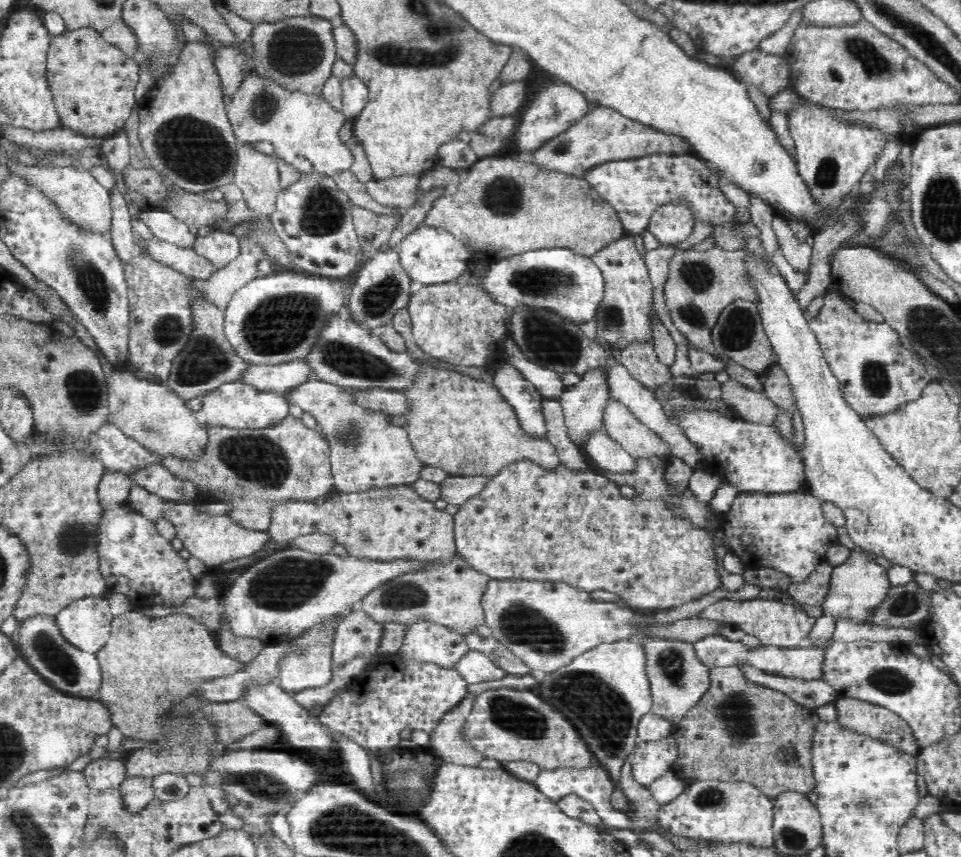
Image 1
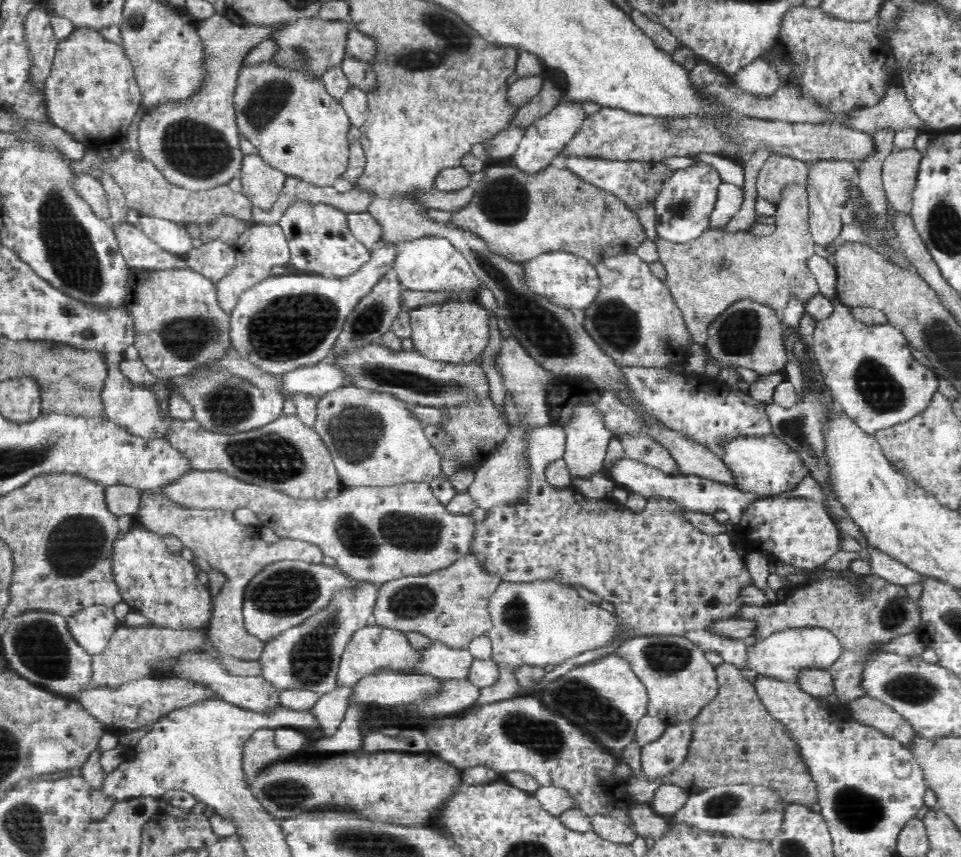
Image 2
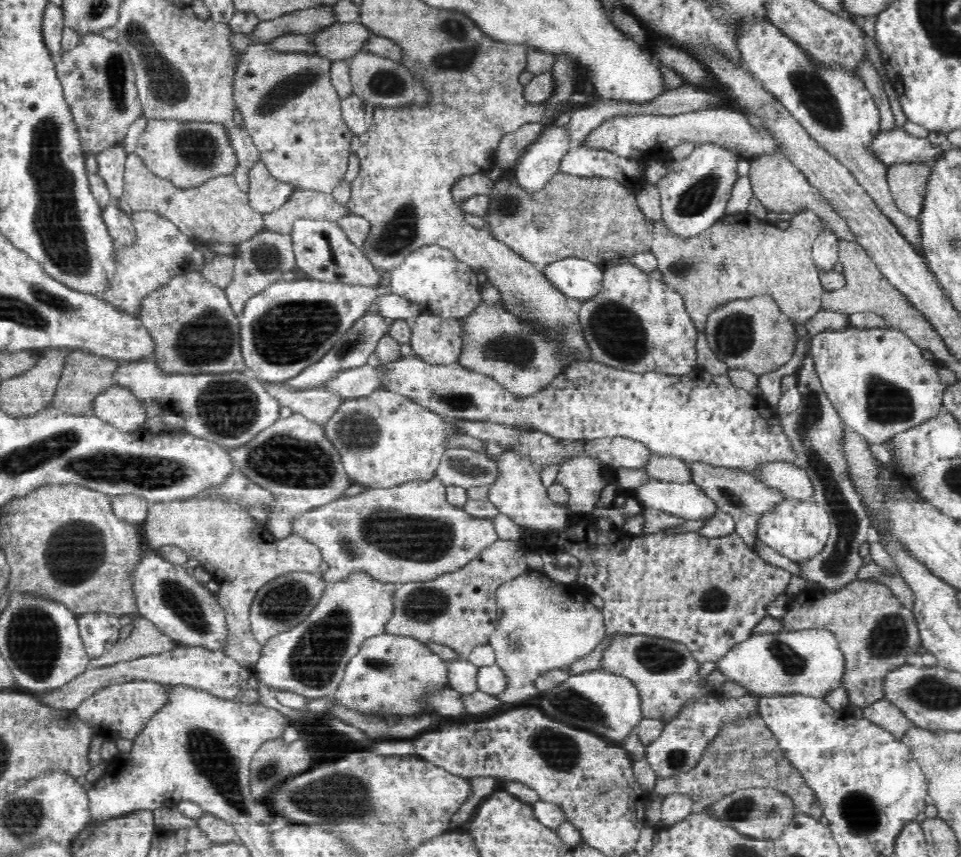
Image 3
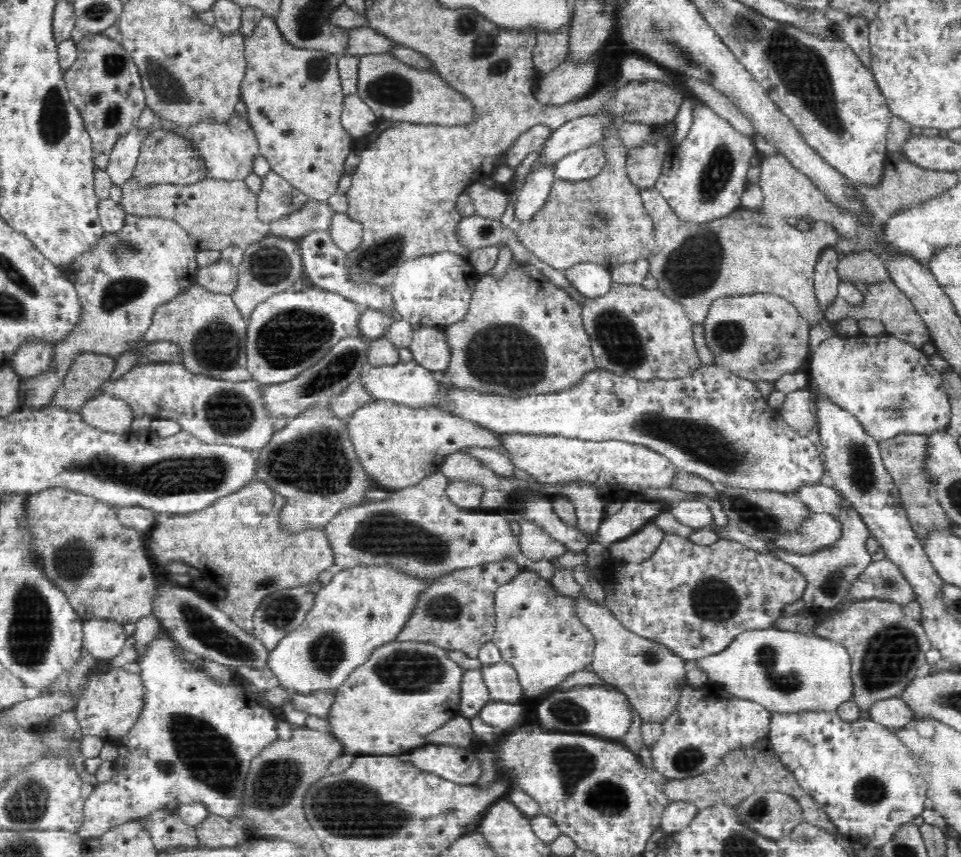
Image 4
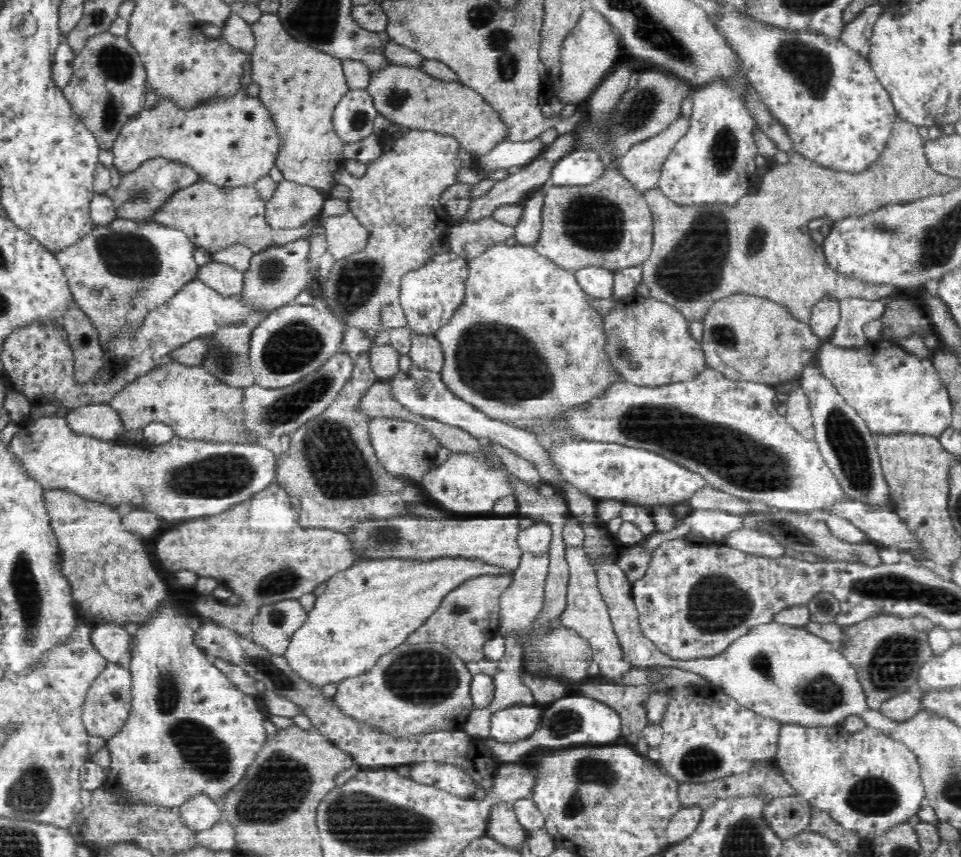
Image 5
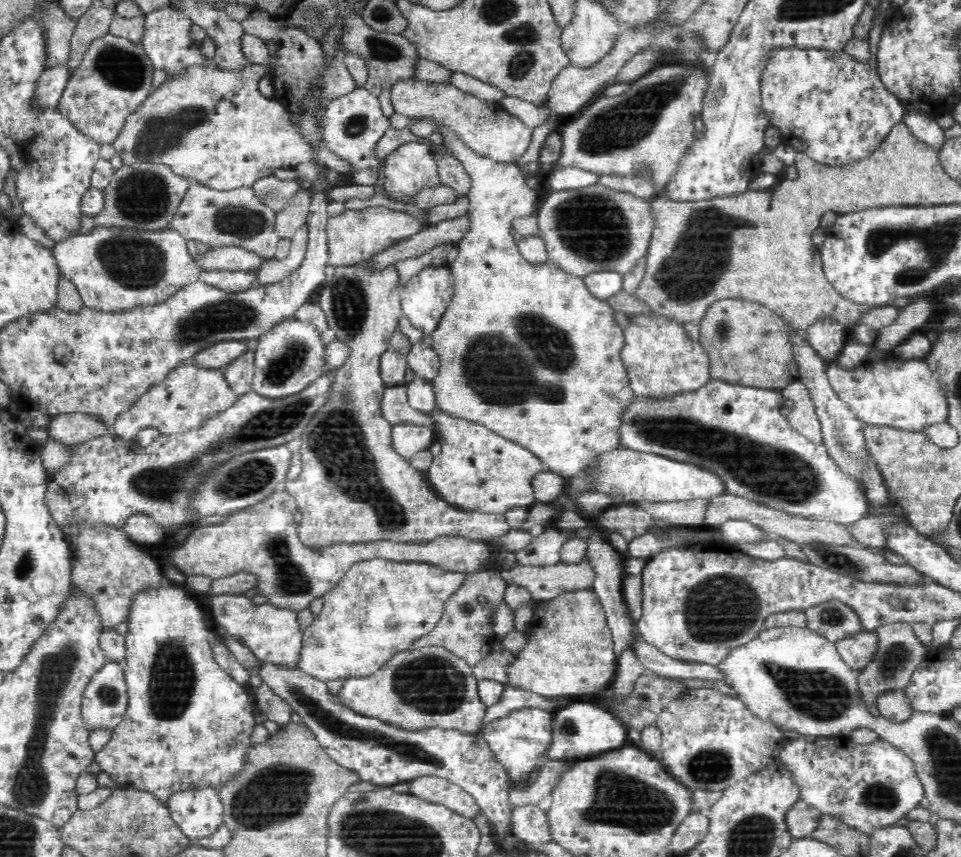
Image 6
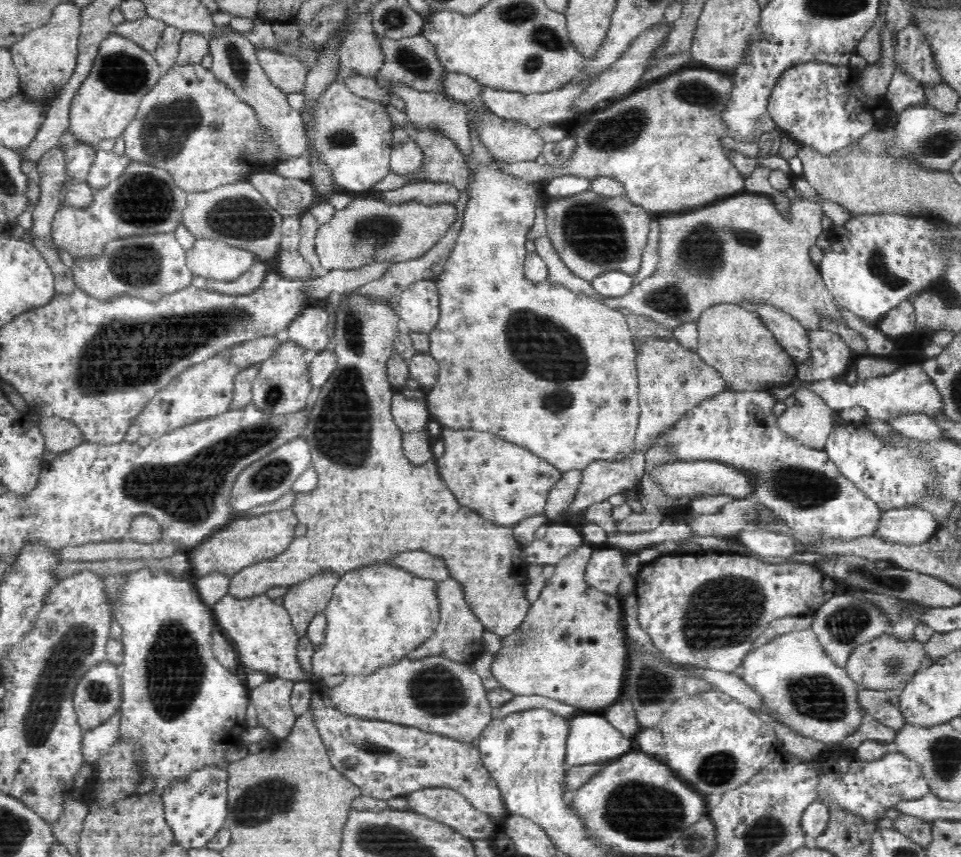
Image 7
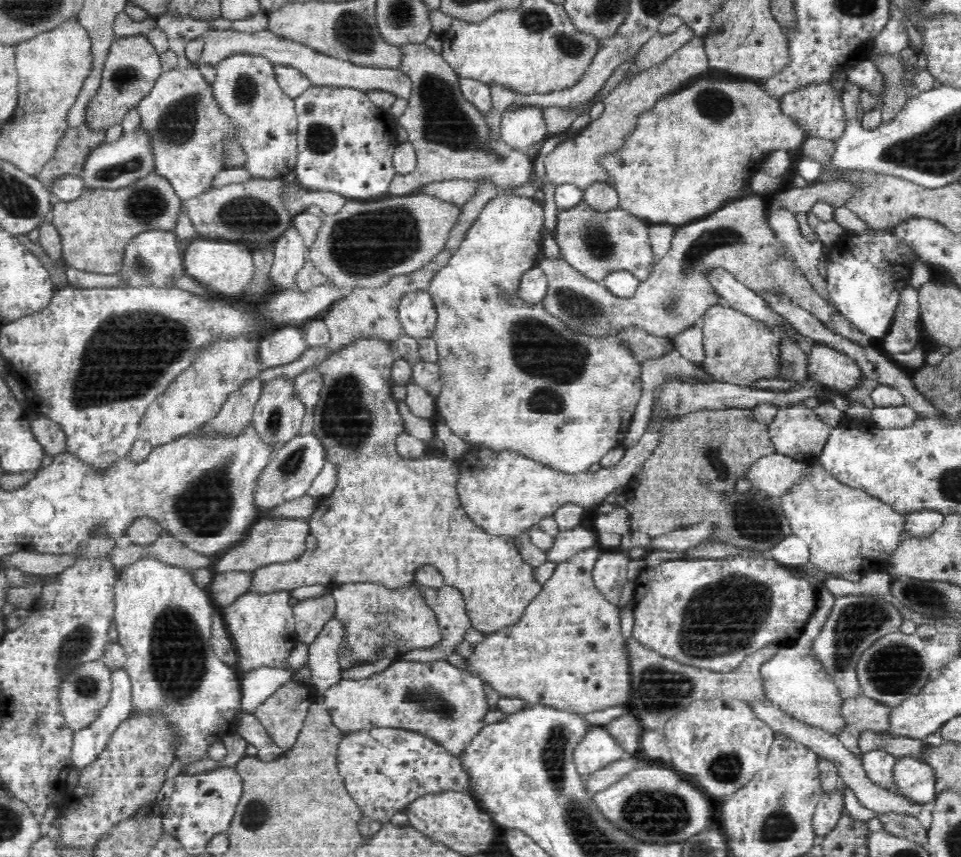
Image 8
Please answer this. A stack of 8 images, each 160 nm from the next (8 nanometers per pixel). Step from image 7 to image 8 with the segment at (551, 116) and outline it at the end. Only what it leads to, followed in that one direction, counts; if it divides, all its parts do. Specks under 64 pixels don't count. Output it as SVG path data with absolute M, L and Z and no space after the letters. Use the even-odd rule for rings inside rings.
M530 105L507 106L499 123L501 139L518 152L530 152L534 144L543 142L547 137L542 110L542 107Z

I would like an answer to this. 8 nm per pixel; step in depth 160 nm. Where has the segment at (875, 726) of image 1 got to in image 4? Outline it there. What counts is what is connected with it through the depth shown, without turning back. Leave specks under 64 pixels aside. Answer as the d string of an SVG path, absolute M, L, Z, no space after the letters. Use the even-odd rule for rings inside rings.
M900 696L874 703L869 708L870 719L886 728L897 730L915 719L913 709Z

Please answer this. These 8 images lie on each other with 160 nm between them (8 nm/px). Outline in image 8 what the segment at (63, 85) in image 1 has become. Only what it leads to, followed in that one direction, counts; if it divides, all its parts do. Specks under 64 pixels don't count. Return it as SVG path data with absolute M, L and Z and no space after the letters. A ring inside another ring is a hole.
M144 35L117 38L110 45L103 64L101 87L85 112L85 125L92 130L106 130L109 126L121 124L124 116L153 89L163 72L160 53Z

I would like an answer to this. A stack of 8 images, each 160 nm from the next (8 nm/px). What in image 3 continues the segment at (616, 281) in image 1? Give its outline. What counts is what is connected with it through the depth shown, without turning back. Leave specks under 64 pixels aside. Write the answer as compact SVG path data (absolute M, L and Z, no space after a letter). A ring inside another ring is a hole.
M629 260L604 267L602 290L585 301L578 314L579 328L590 349L590 358L597 363L633 373L656 371L675 376L690 374L698 366L695 344L699 332L687 313L682 295L674 292L663 280L656 280L638 269Z

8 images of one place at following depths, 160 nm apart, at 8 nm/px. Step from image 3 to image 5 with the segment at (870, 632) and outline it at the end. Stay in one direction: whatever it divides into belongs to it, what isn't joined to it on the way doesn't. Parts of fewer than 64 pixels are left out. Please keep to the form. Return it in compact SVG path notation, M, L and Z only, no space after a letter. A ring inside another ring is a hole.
M880 614L858 624L842 627L845 643L841 653L857 672L863 686L866 703L872 710L879 710L886 700L908 691L916 684L920 668L934 654L929 645L928 633L919 632L912 625L910 617L885 616Z

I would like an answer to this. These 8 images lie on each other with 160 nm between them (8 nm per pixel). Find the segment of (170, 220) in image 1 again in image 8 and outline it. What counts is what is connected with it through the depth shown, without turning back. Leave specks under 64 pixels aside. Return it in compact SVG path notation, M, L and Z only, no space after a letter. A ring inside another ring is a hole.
M146 230L135 236L124 254L124 272L118 273L128 286L174 287L174 276L186 274L182 267L182 254L173 231Z

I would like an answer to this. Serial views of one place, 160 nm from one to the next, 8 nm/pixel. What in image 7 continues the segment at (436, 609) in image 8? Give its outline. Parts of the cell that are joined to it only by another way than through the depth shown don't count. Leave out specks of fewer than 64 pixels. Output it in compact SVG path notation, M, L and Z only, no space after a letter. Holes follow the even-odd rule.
M454 579L440 581L435 588L435 596L438 596L439 604L439 623L433 636L428 641L424 641L414 650L411 650L407 657L412 660L438 656L446 657L459 663L473 663L483 652L482 638L487 630L480 623L478 617L470 612L470 605L466 604L466 597L462 584Z

